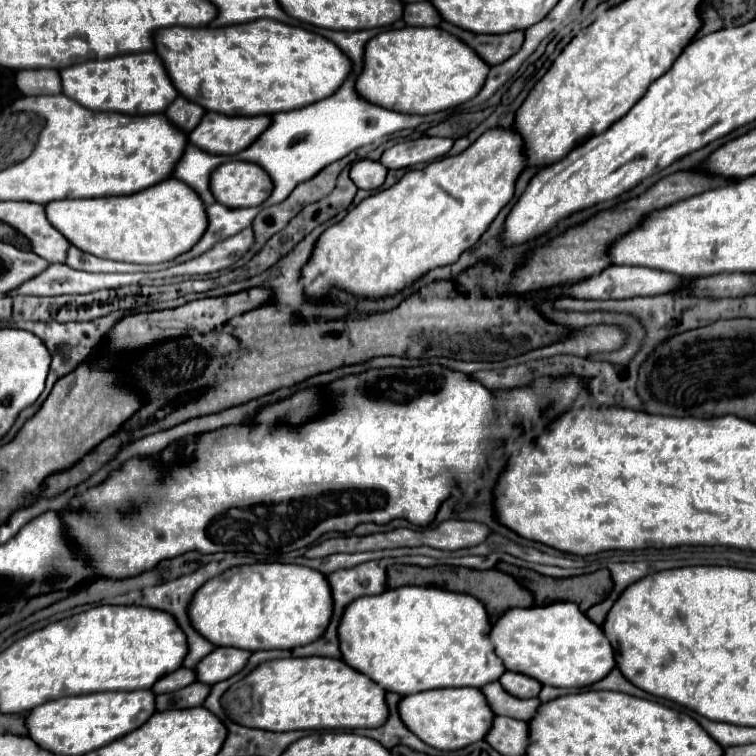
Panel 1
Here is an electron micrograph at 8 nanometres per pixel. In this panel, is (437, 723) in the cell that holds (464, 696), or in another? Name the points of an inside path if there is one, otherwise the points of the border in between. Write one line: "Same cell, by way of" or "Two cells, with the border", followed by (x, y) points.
Same cell, by way of (456, 707)

